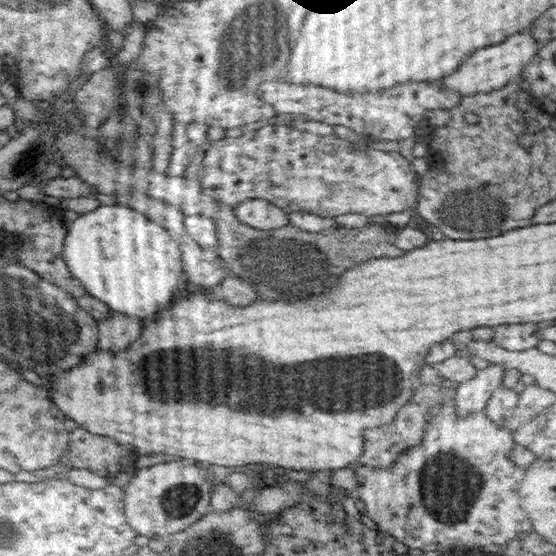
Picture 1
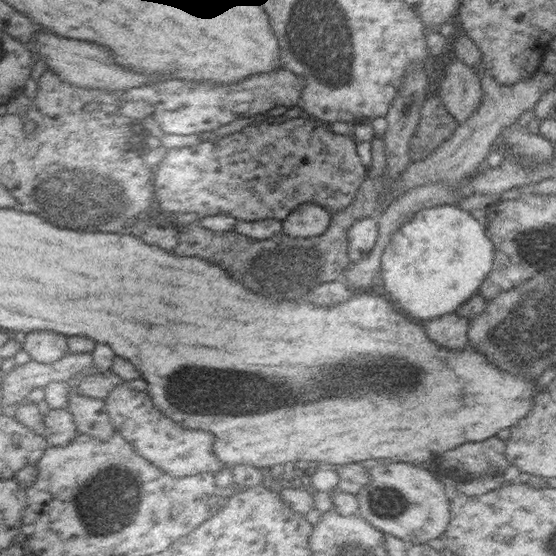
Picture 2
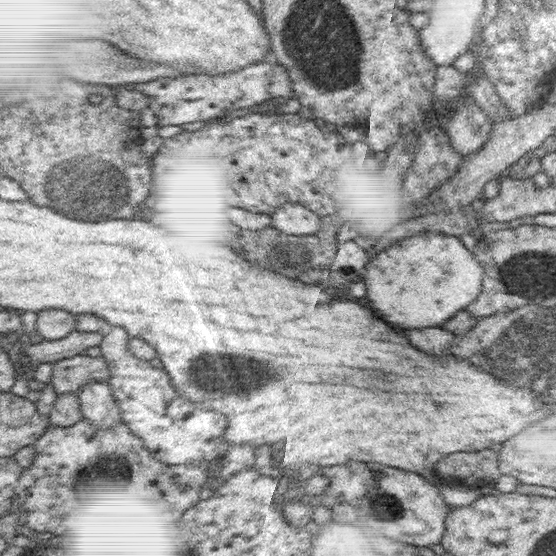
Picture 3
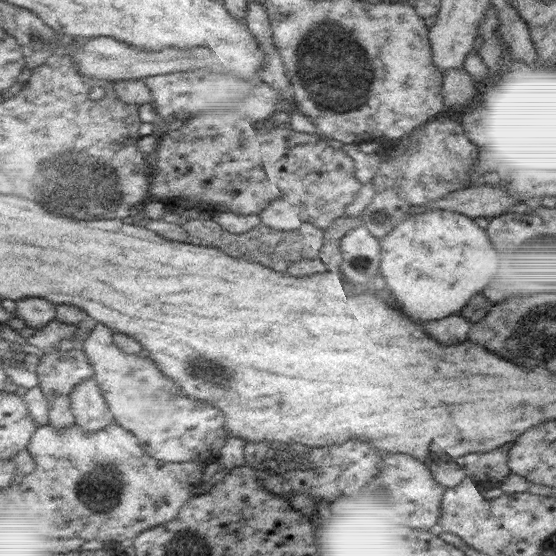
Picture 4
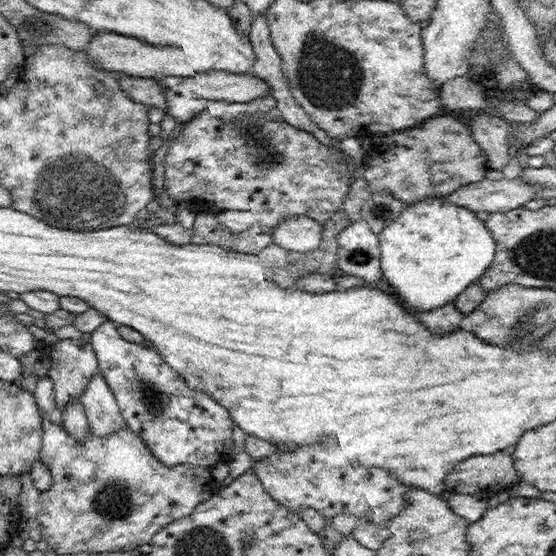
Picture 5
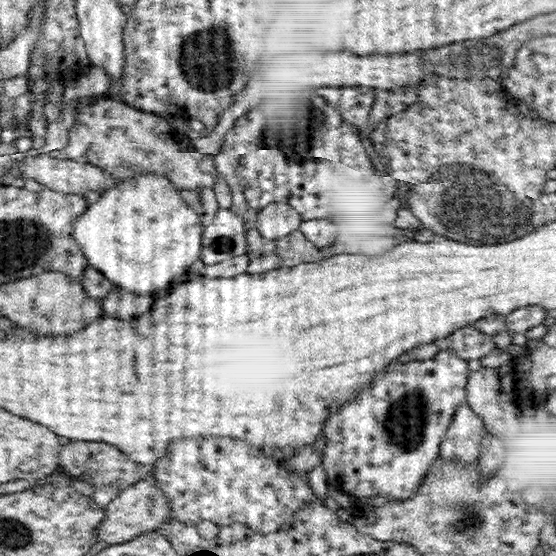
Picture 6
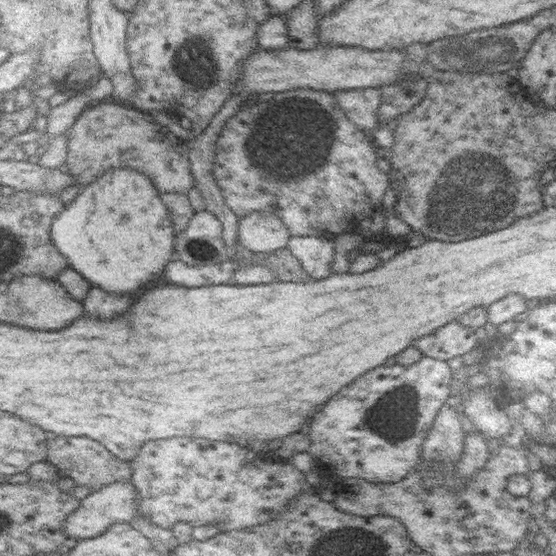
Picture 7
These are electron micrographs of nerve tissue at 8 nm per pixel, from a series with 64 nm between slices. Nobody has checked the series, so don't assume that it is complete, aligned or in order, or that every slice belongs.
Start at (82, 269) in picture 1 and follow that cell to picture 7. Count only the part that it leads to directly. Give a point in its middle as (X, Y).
(117, 233)

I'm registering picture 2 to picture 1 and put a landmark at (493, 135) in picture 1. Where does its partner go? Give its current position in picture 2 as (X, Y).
(62, 123)

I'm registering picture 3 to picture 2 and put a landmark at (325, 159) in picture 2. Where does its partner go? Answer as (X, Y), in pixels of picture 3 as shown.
(320, 162)

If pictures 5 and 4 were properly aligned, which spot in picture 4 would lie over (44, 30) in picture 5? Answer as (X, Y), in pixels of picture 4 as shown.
(49, 42)

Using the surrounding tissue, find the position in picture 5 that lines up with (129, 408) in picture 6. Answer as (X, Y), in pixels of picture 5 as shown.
(441, 421)

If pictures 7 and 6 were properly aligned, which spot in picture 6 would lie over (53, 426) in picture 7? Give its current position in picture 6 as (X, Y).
(66, 431)

